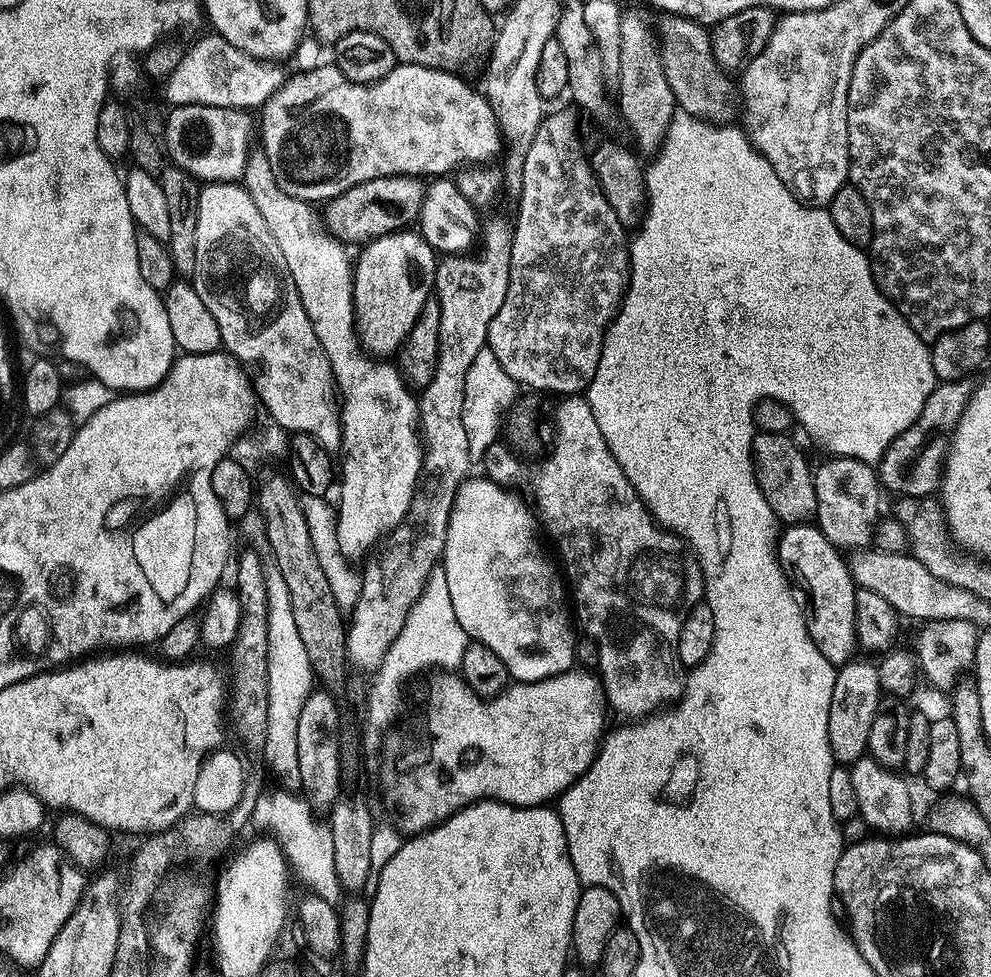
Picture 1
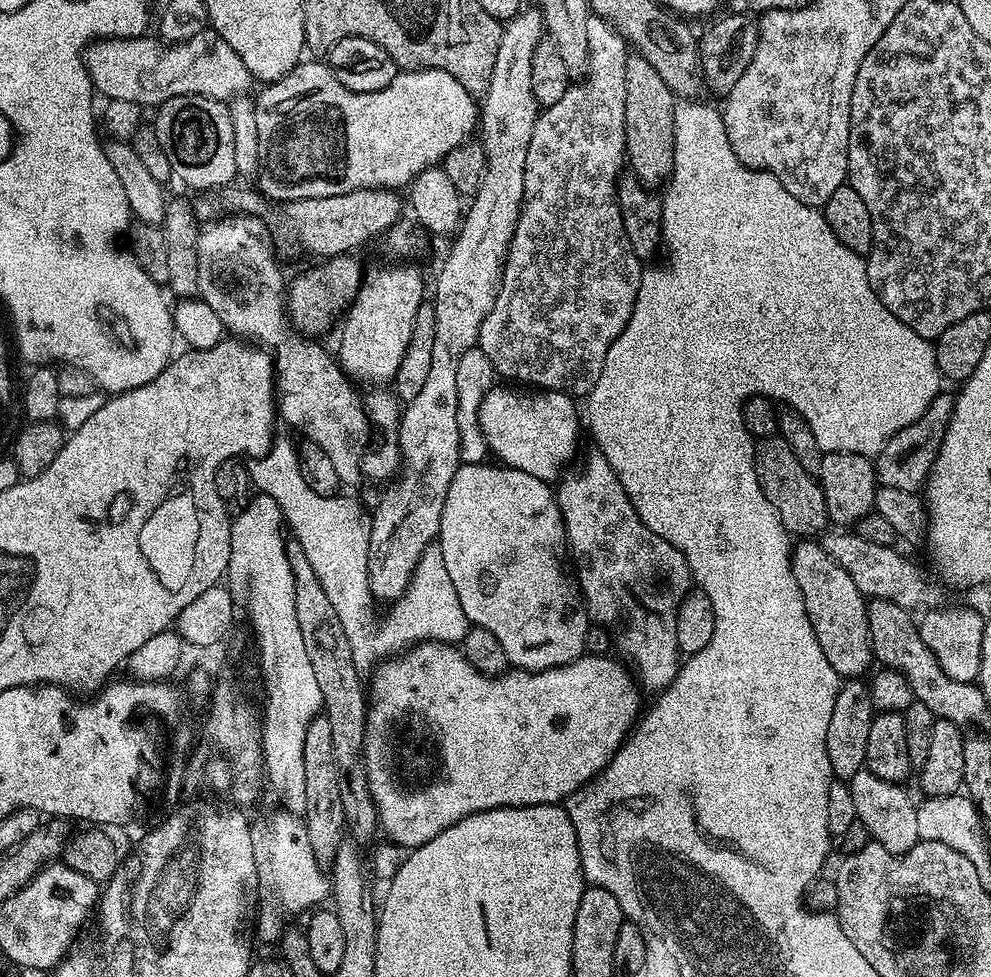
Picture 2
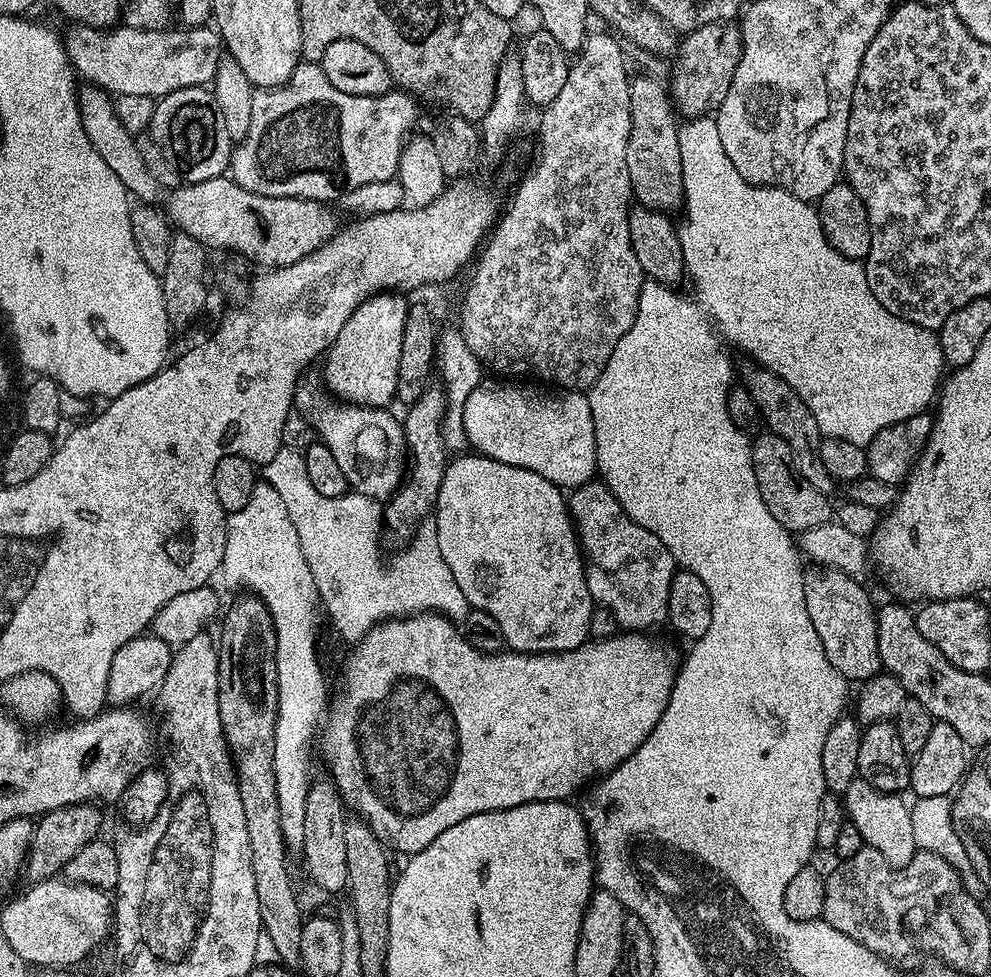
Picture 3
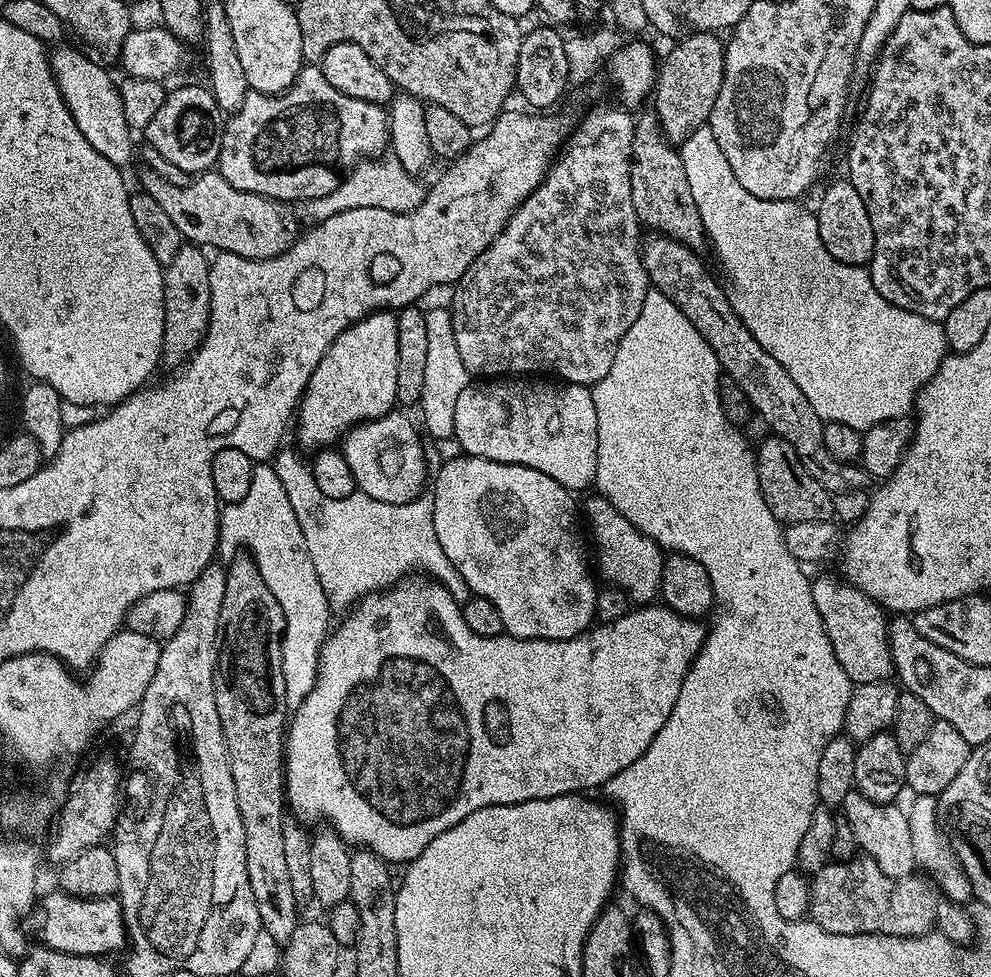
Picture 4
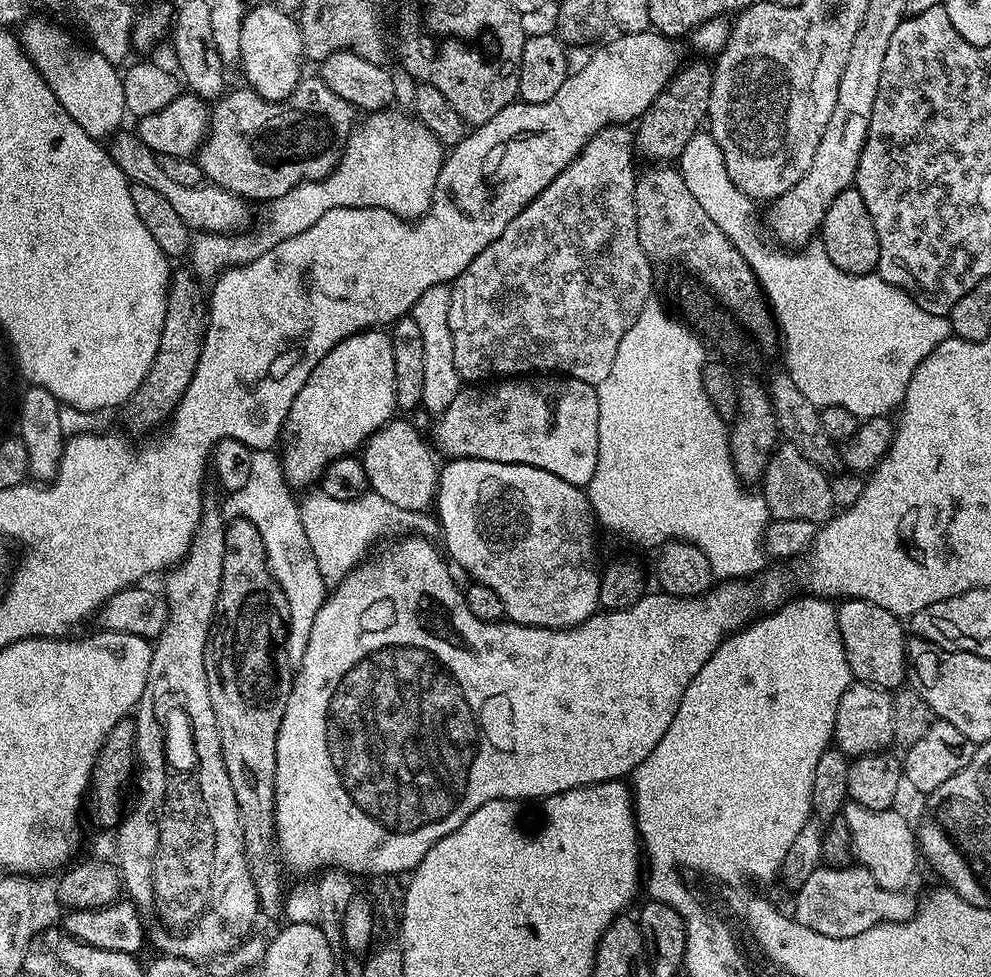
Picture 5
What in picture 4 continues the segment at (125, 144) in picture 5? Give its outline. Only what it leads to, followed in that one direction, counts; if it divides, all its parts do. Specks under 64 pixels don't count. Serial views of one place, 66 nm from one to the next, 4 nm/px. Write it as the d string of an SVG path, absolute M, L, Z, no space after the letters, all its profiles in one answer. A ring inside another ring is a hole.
M144 166L141 169L139 187L162 206L162 211L174 221L174 226L178 226L185 241L216 252L265 260L282 254L297 240L296 220L287 203L238 190L230 186L219 171L202 172L189 179L188 185L174 186L166 182L166 178L158 178L152 168Z

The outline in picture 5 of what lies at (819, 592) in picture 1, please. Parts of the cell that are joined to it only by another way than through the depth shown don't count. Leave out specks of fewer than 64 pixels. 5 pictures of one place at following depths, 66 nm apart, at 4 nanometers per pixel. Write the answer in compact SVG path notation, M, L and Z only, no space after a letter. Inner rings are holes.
M843 599L835 607L838 634L853 677L885 690L899 689L908 675L908 650L901 617L865 600Z

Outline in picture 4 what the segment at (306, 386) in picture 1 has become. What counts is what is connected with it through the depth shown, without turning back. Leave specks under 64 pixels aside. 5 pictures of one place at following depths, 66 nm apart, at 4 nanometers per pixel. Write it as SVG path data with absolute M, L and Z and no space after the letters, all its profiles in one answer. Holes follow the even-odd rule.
M393 410L376 420L358 424L342 437L342 451L354 473L357 489L370 498L378 498L378 502L408 504L425 491L422 432L412 425L410 417L400 412L403 411Z

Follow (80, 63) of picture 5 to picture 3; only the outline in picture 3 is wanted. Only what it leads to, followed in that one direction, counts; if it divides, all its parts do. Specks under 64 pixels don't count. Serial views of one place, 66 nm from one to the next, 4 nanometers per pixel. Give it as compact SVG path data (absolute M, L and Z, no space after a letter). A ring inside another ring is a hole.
M97 86L84 87L79 89L78 99L80 126L86 130L88 143L94 146L94 150L98 150L98 154L102 154L106 166L110 166L110 170L114 170L114 174L118 174L122 186L126 186L129 197L140 202L155 201L158 185L150 175L150 170L146 170L146 166L142 162L142 153L136 145L136 136L132 135L130 130L126 130L126 127L122 126L122 122L119 121L113 97Z

